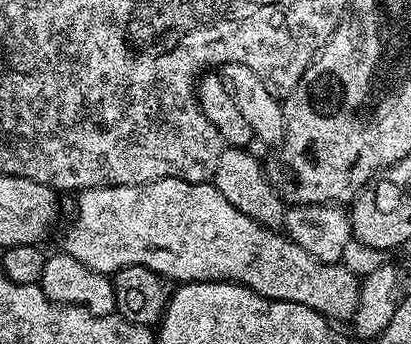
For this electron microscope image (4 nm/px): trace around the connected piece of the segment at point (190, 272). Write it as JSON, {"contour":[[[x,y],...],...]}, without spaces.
{"contour":[[[159,179],[153,183],[139,183],[138,185],[118,185],[117,187],[86,187],[83,188],[75,196],[76,199],[76,216],[72,219],[72,224],[64,231],[64,247],[63,254],[74,257],[78,261],[82,261],[82,265],[86,265],[90,269],[94,269],[106,276],[113,276],[116,272],[122,270],[123,267],[145,267],[154,273],[164,276],[169,281],[175,281],[177,284],[186,283],[203,283],[205,281],[227,281],[230,283],[241,283],[242,286],[257,291],[260,295],[265,295],[268,299],[281,299],[282,301],[290,301],[298,305],[306,305],[310,309],[327,315],[329,320],[336,319],[351,320],[356,312],[357,300],[360,298],[361,280],[358,275],[351,271],[350,268],[344,266],[343,262],[328,263],[318,261],[317,258],[311,257],[297,243],[293,243],[283,232],[277,231],[275,228],[262,226],[260,222],[256,222],[254,218],[248,214],[242,213],[241,210],[235,209],[234,205],[227,201],[222,193],[218,192],[215,184],[212,182],[200,183],[182,181],[181,179]]]}

